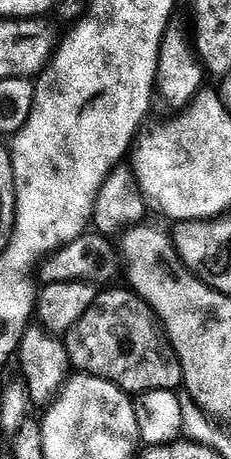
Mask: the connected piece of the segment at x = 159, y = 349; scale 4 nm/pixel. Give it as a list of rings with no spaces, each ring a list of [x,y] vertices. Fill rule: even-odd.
[[[124,288],[97,291],[90,310],[86,310],[63,337],[71,367],[85,376],[114,382],[114,386],[129,394],[150,390],[176,392],[184,382],[182,362],[178,362],[178,354],[164,332],[164,325],[142,297]]]

